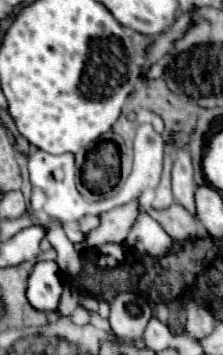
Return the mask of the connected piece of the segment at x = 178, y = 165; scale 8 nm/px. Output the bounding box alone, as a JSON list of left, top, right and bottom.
[173,149,195,217]

